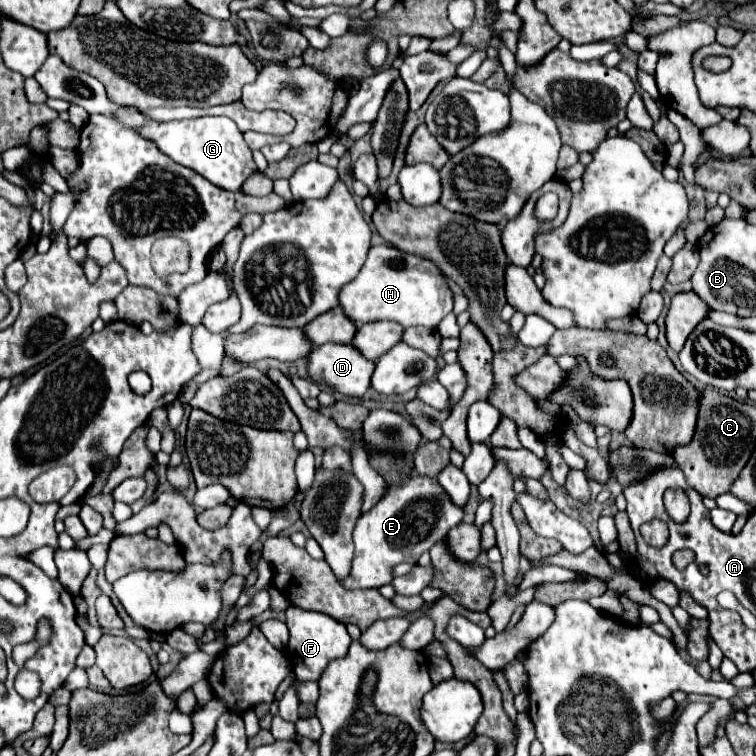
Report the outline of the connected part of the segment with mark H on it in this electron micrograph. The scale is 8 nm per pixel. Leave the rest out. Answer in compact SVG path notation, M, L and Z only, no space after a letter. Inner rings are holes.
M378 245L370 249L368 259L360 273L356 275L356 279L342 287L340 305L344 313L358 325L386 319L396 321L404 327L410 325L438 327L438 323L452 311L454 295L446 283L446 277L432 261L404 253L396 247Z

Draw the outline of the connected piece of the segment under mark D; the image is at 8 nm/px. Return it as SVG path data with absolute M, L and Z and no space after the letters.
M326 343L320 347L314 347L308 357L308 373L316 383L326 383L338 393L346 397L362 397L370 389L370 377L376 363L370 359L364 359L360 351L352 345L338 345L338 343Z

